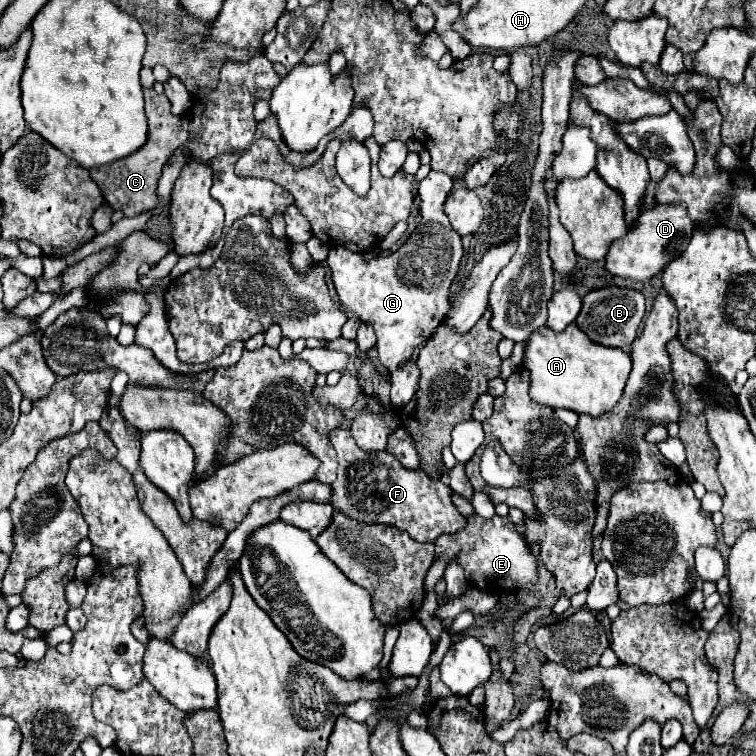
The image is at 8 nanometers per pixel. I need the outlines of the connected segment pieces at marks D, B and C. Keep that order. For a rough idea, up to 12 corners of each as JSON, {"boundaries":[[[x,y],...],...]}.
{"boundaries":[[[686,204],[644,210],[610,246],[614,276],[650,280],[686,250]],[[610,286],[584,296],[576,326],[596,344],[634,342],[644,296]],[[144,88],[146,144],[90,168],[104,200],[138,216],[158,204],[162,164],[188,140],[188,120]]]}

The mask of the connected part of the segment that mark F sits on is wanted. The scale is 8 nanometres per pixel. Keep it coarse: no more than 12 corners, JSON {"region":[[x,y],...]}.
{"region":[[350,430],[330,504],[418,542],[466,526],[450,488],[390,452],[362,452]]}

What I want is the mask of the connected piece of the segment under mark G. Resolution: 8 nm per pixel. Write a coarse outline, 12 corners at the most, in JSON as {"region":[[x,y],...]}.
{"region":[[452,178],[420,182],[398,252],[326,260],[342,306],[374,324],[390,372],[450,308],[464,252],[444,214]]}

